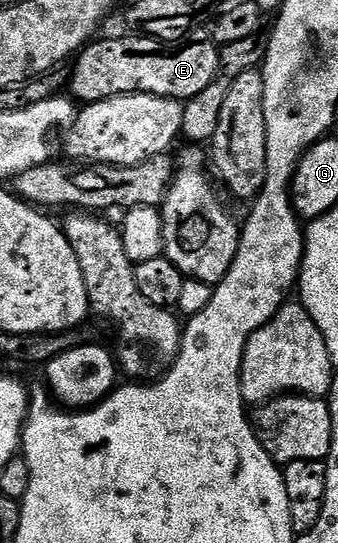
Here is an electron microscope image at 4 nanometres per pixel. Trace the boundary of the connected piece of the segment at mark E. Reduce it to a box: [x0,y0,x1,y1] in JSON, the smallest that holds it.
[69,35,221,105]

